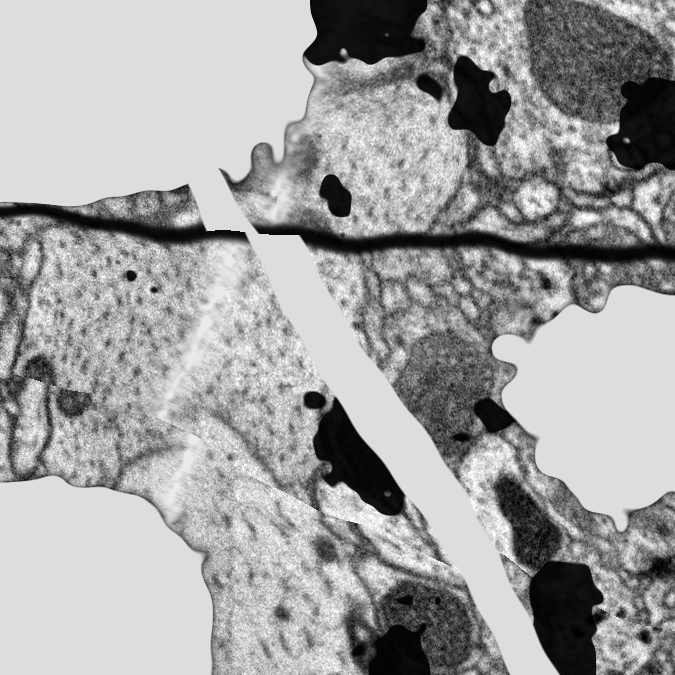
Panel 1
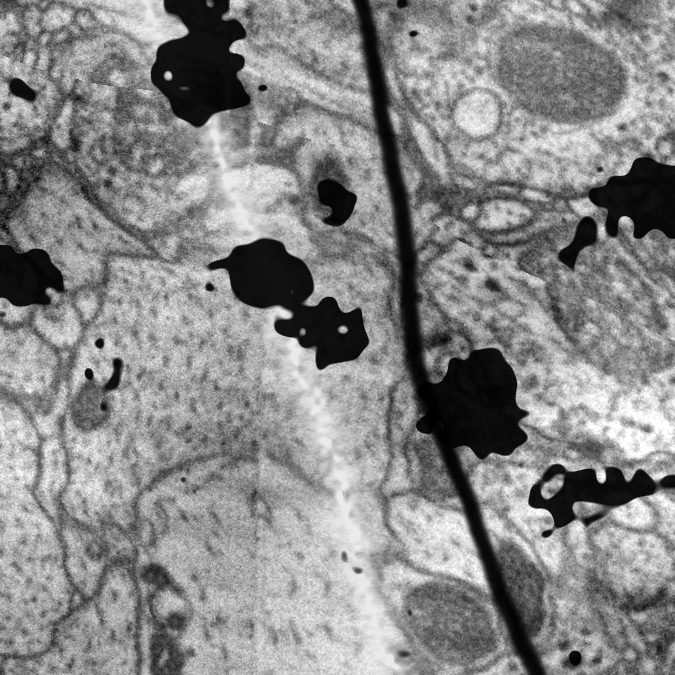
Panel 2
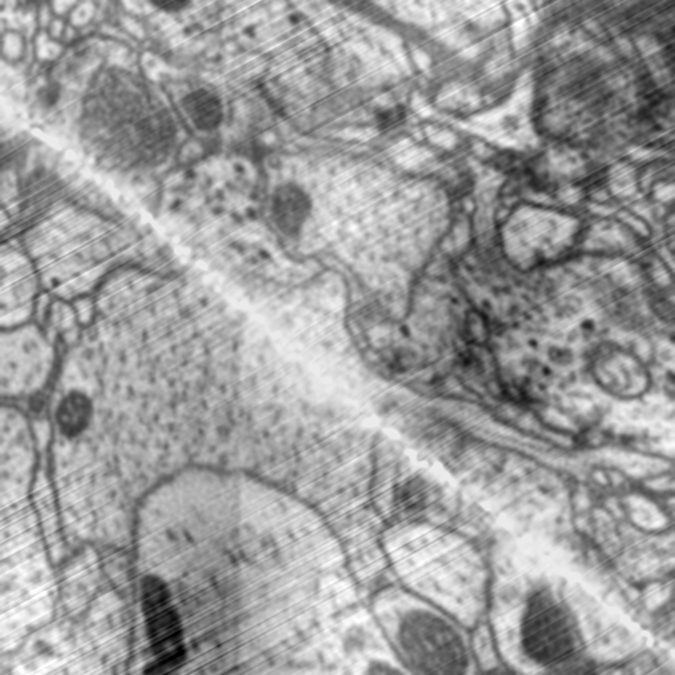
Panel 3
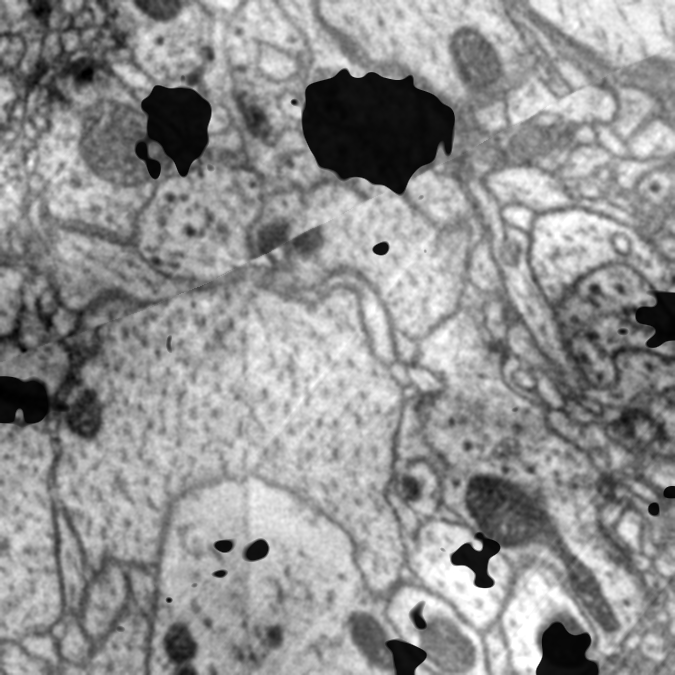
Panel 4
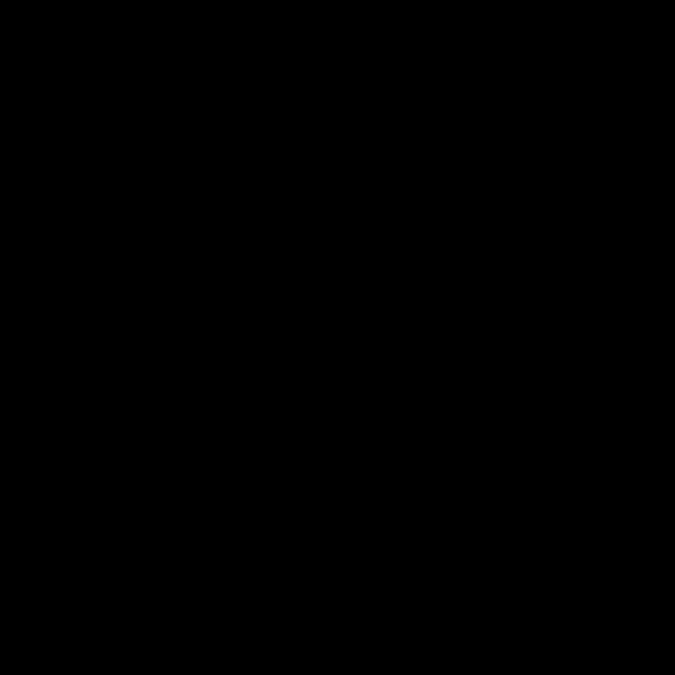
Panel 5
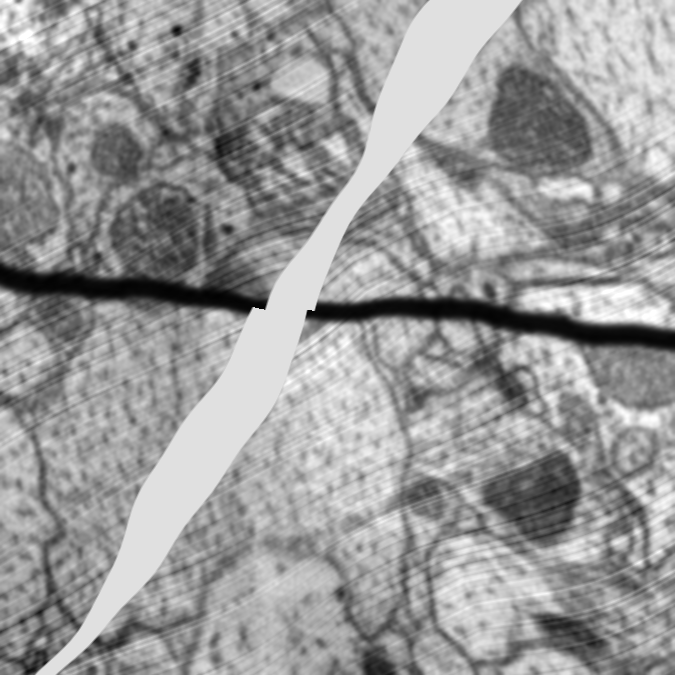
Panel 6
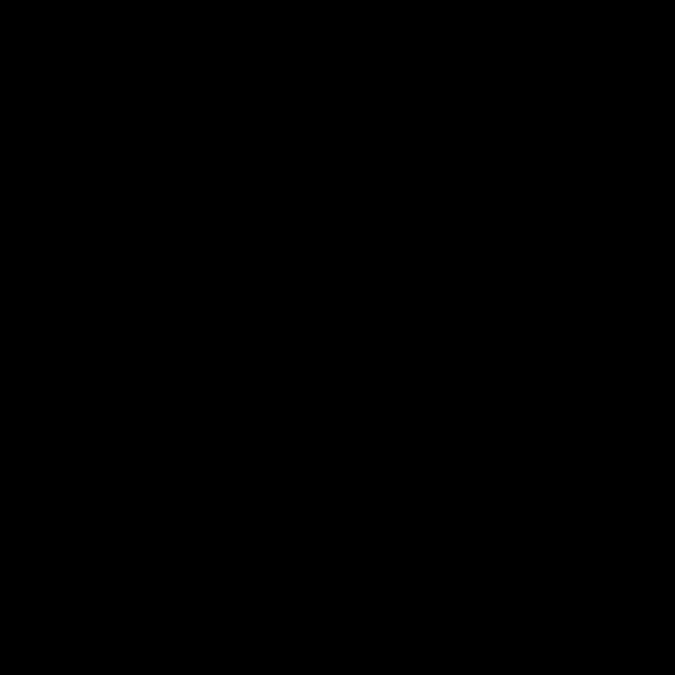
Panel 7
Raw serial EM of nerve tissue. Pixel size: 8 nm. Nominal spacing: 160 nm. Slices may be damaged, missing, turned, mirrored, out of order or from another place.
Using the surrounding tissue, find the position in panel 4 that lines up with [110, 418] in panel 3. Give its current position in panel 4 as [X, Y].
[119, 406]

